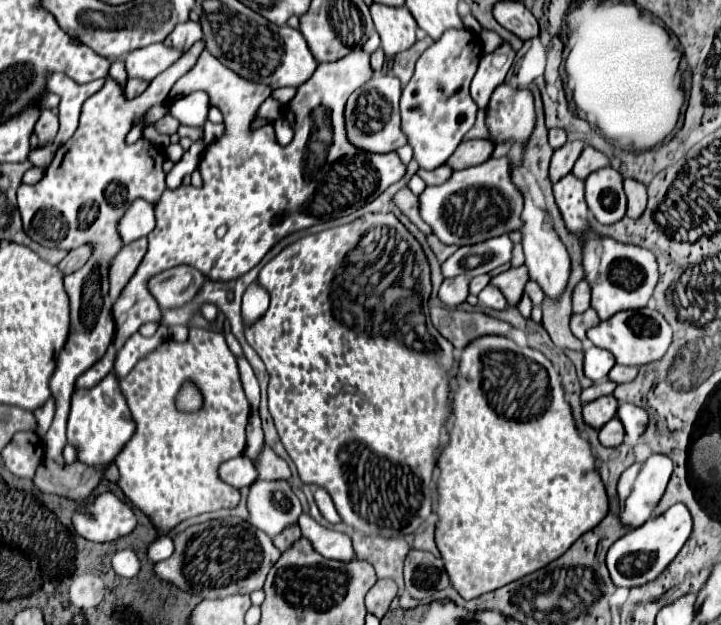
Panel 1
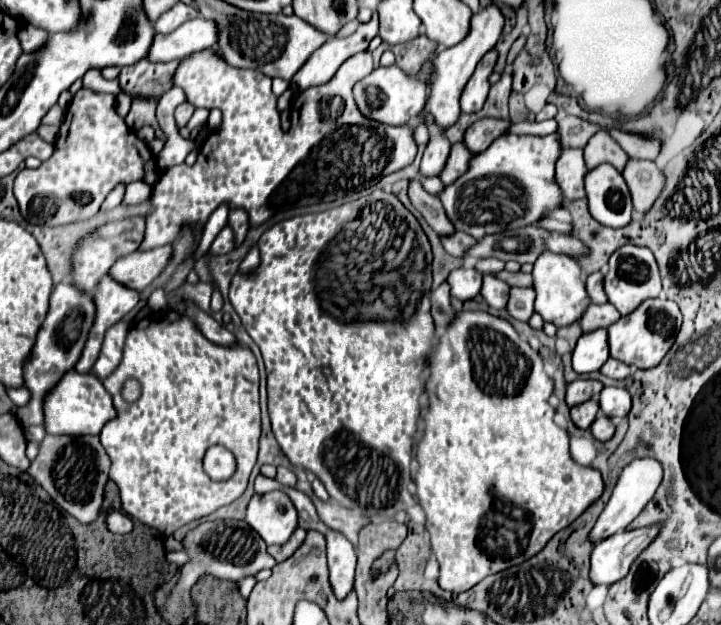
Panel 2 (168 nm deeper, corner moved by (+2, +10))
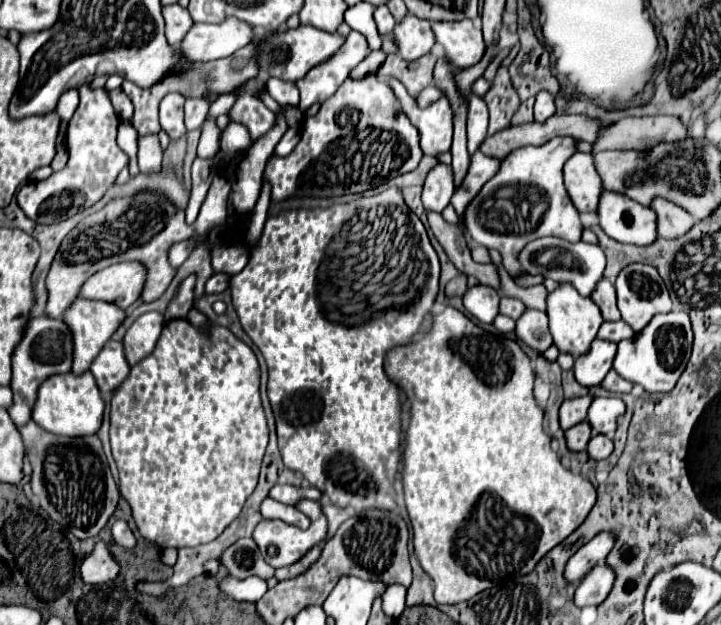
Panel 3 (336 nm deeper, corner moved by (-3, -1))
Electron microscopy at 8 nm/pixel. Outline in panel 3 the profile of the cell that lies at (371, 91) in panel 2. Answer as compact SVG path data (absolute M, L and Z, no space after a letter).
M429 85L429 87L425 87L425 89L419 93L417 103L419 103L419 107L429 107L429 105L435 103L439 97L441 97L441 91L439 91L435 85Z

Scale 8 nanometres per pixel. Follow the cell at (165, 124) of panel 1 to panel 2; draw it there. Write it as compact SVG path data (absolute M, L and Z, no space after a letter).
M186 102L186 104L180 104L178 108L176 108L176 112L174 112L174 118L176 118L176 124L182 128L182 126L186 126L186 122L190 120L190 116L192 116L192 112L194 112L194 106L190 104L190 102Z

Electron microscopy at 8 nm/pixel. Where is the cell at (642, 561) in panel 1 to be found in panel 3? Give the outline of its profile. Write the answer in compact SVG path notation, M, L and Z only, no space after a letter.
M605 563L593 567L589 575L577 585L573 603L577 607L589 607L589 605L603 603L613 581L615 581L615 573L611 567L607 567Z

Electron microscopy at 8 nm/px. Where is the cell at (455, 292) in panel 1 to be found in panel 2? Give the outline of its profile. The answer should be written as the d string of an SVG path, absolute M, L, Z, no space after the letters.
M456 268L450 272L448 280L450 292L458 300L470 300L480 292L482 286L482 274L474 268Z

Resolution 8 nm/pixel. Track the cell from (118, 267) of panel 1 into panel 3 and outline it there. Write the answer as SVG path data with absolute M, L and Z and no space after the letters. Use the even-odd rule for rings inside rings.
M139 191L133 197L111 199L101 211L85 217L59 245L59 251L51 263L51 271L45 279L45 315L51 319L61 319L63 311L77 299L79 287L89 279L89 275L121 261L143 263L147 267L147 283L140 298L145 303L159 299L177 273L177 269L173 269L167 261L167 249L173 243L189 237L191 227L185 223L185 209L175 207L161 193ZM161 209L165 211L165 217L161 217Z

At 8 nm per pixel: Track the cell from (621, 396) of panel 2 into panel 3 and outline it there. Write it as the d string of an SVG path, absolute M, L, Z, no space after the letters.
M595 397L587 411L587 423L591 425L593 433L601 433L613 437L619 419L625 413L625 403L617 397Z

